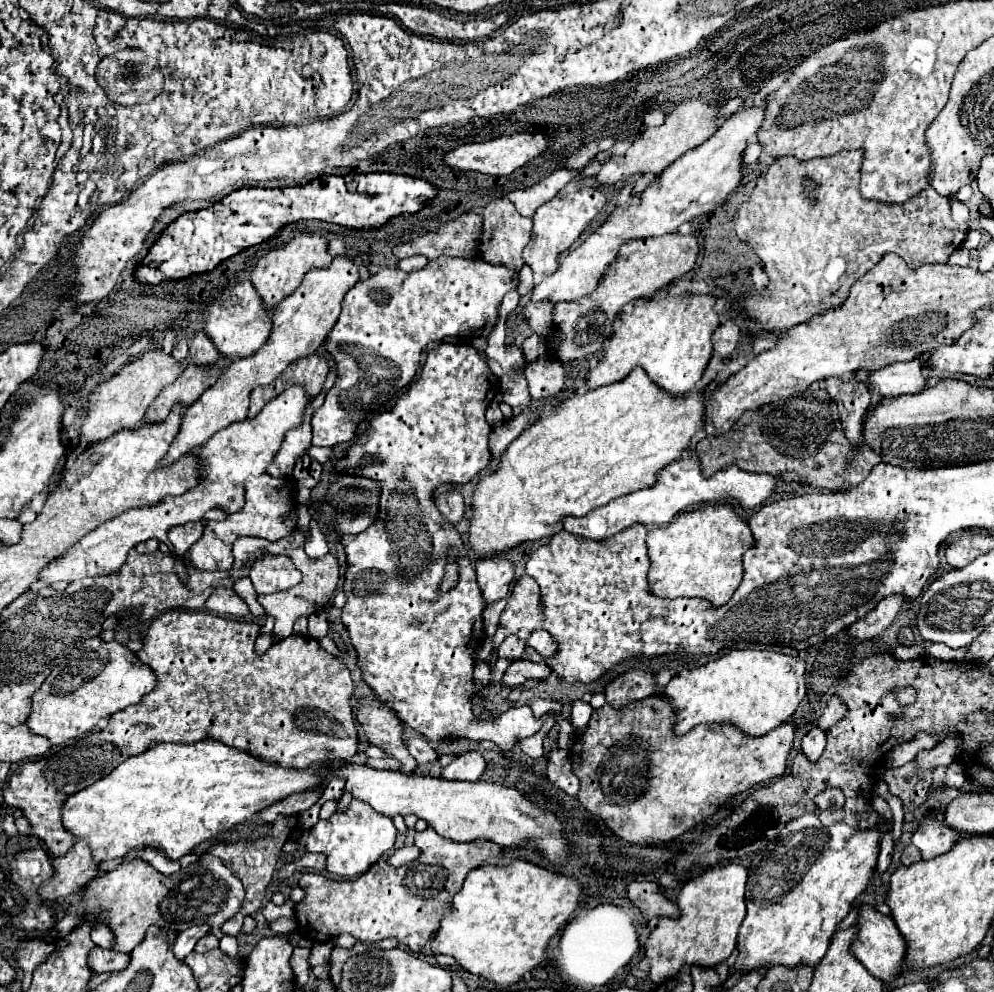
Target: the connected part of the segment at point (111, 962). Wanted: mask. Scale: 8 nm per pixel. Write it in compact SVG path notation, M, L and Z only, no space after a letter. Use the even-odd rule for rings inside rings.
M92 947L88 953L88 967L92 973L114 973L120 969L126 969L130 961L130 955L126 953L114 953L110 949Z

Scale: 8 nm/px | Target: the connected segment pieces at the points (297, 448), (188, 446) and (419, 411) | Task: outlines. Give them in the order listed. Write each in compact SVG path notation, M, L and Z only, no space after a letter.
M320 393L309 405L306 411L306 417L300 427L290 429L274 457L274 461L268 465L266 473L272 477L290 477L292 467L298 457L302 457L310 449L310 439L312 439L311 419L317 408L319 408L325 399L326 393Z
M336 257L330 267L312 269L310 273L306 273L302 285L274 309L272 333L268 341L262 345L262 349L258 349L254 357L244 357L242 361L232 361L230 365L226 365L216 383L208 387L198 397L198 401L184 411L180 431L168 455L160 461L160 465L162 467L172 465L182 455L190 453L196 447L202 447L216 431L236 421L244 421L248 415L248 397L254 387L270 385L290 363L302 357L310 357L322 347L326 335L338 321L342 297L358 279L360 279L358 265L354 265L350 257Z
M440 343L428 353L422 373L412 381L402 395L396 399L394 407L372 417L368 429L356 437L342 459L336 461L336 475L368 477L380 483L380 503L376 521L358 535L340 535L338 541L346 551L346 581L344 593L348 597L342 609L342 621L350 631L352 645L358 653L358 665L368 687L388 705L392 705L398 717L422 733L428 741L492 741L504 752L510 751L520 739L534 735L544 725L546 717L534 719L527 705L510 708L495 721L480 721L472 713L472 671L474 671L474 649L482 643L484 623L482 611L486 603L478 589L472 561L464 555L460 557L460 581L448 593L438 589L444 577L446 549L450 545L462 549L462 537L454 531L454 525L442 521L432 493L442 483L466 484L486 469L490 461L488 435L492 427L484 419L488 403L498 393L498 377L488 369L486 359L468 345Z

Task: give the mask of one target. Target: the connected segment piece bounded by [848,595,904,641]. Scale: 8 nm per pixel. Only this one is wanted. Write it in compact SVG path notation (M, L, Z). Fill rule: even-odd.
M886 597L882 599L872 611L868 611L862 619L858 619L854 625L850 625L848 635L858 639L858 641L866 641L866 639L874 639L878 637L898 615L900 607L904 605L902 597Z

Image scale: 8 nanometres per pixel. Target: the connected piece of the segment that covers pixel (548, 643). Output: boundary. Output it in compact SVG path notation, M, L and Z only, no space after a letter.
M536 629L534 633L530 633L532 637L526 639L526 647L536 649L544 659L552 657L554 653L554 639L550 637L550 633L546 633L544 629Z

